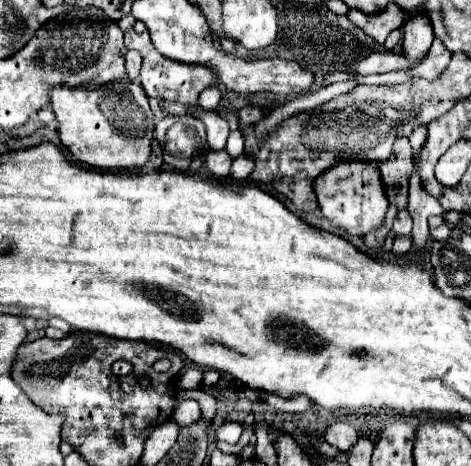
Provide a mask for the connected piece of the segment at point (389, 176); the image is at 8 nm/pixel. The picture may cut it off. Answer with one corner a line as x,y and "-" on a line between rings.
402,137
402,139
396,139
392,157
388,157
388,161
380,163
388,201
392,205
396,205
398,209
404,209
408,203
408,179
410,179
410,171
412,171
410,155
412,155
410,143
406,137

